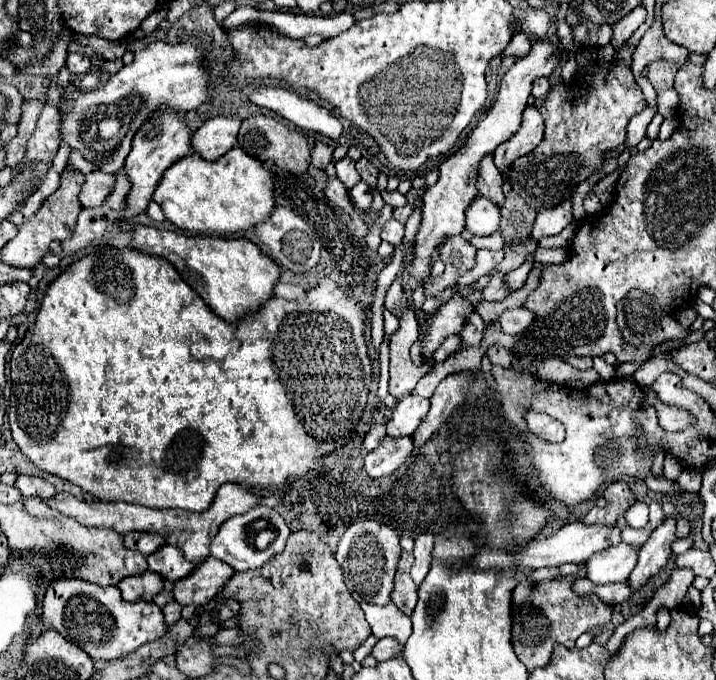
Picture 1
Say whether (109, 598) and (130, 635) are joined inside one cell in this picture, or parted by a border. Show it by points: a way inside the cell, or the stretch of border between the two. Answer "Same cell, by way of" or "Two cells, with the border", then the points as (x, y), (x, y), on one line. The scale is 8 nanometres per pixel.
Same cell, by way of (124, 617)

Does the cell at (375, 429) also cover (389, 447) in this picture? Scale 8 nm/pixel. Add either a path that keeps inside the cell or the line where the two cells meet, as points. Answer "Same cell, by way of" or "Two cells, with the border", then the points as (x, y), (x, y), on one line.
Two cells, with the border (367, 453), (370, 453), (372, 450), (375, 450), (380, 445), (382, 438), (384, 438), (384, 436), (387, 435)

